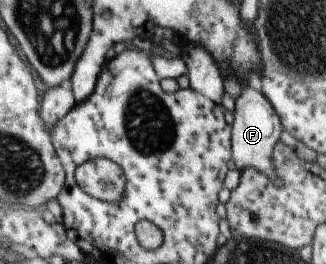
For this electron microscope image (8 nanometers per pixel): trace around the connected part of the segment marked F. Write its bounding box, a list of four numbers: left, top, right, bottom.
[231,87,282,183]

